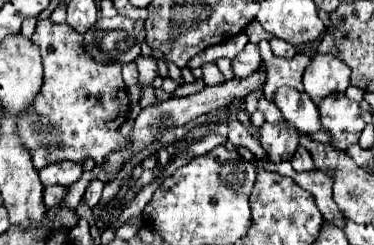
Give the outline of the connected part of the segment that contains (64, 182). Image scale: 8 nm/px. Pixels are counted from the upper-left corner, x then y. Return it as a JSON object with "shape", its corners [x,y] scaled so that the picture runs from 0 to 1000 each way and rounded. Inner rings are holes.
{"shape":[[[155,661],[155,669],[128,669],[123,686],[107,694],[107,743],[118,759],[187,759],[187,743],[203,743],[219,710],[219,669],[198,661]]]}

